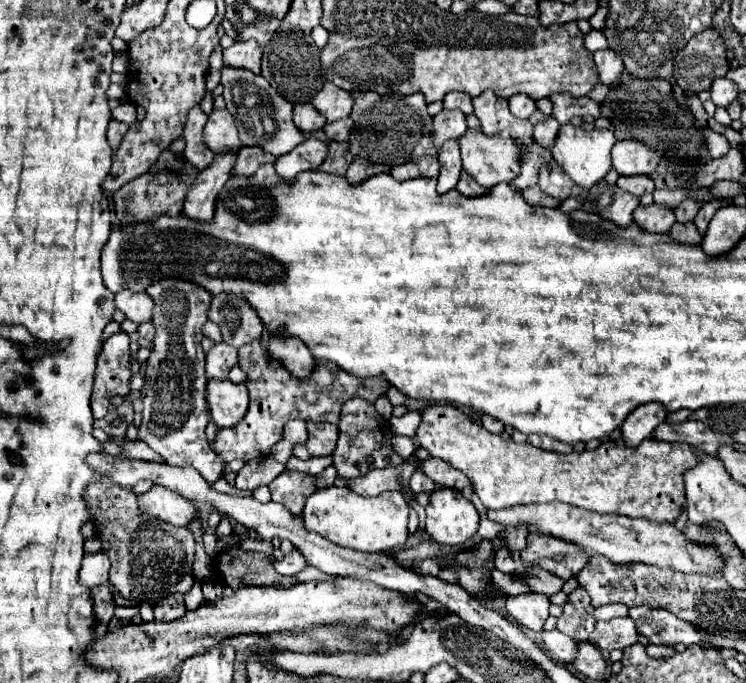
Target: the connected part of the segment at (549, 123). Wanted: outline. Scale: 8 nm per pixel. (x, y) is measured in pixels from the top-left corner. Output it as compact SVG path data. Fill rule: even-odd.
M548 117L546 121L534 125L534 139L540 147L550 147L560 131L560 123L554 117Z

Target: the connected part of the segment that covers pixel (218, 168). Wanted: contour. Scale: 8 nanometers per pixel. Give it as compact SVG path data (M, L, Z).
M234 151L214 153L214 161L202 169L196 183L190 187L184 203L184 215L200 221L208 221L214 215L214 201L218 191L228 181L238 155Z

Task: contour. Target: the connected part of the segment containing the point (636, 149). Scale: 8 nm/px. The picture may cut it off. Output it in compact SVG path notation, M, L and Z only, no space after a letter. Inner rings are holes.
M636 139L618 141L612 147L612 167L618 175L650 175L658 163L660 157L642 143L636 143Z

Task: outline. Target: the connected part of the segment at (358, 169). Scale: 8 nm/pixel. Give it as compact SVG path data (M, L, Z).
M356 157L352 161L352 165L348 167L346 171L346 177L350 183L360 183L376 173L382 173L382 171L388 171L388 165L382 165L382 163L370 163L368 159L362 159L362 157Z

